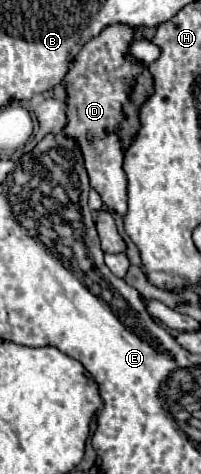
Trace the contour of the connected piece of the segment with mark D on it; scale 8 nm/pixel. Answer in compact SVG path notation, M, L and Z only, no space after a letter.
M106 26L80 50L80 54L72 60L68 74L64 76L68 124L62 128L62 134L78 144L84 156L90 186L100 194L106 208L122 218L126 214L128 178L122 168L124 146L118 136L118 126L124 118L124 104L128 102L132 82L144 70L144 64L128 54L134 34L136 30L132 26Z

